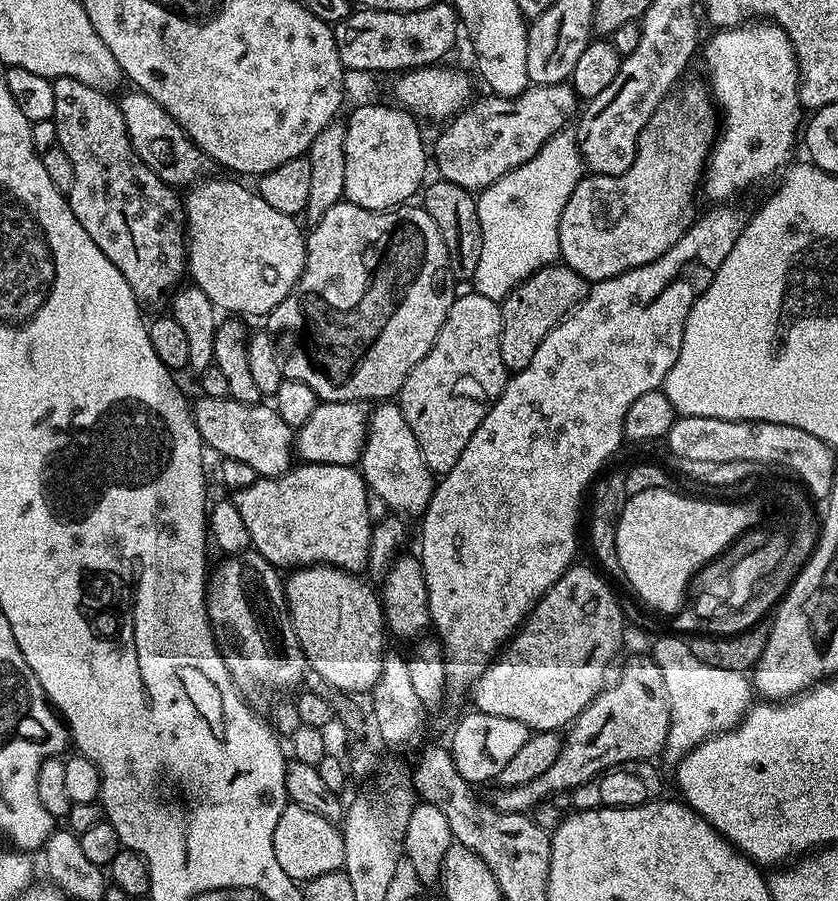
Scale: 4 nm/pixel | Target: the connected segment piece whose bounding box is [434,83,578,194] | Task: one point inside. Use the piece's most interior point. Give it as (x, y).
(483, 143)

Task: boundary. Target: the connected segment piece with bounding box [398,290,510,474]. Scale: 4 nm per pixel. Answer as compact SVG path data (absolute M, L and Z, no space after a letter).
M471 292L466 298L453 299L450 310L446 314L446 322L442 322L442 330L438 330L438 338L434 338L434 346L410 370L406 382L398 393L398 403L406 422L410 422L410 430L414 430L414 438L418 438L418 446L422 450L422 458L426 458L426 466L433 474L449 472L462 458L462 450L466 450L466 442L474 438L474 430L486 418L486 414L494 406L494 402L502 394L510 373L502 362L502 314L501 305L482 294Z

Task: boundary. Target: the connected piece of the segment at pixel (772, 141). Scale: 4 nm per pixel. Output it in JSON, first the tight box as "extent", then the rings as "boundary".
{"extent":[702,22,802,202],"boundary":[[[749,22],[747,24],[740,24],[737,28],[721,28],[713,31],[711,34],[713,36],[709,38],[708,45],[705,48],[703,45],[702,56],[704,52],[704,64],[708,67],[708,80],[712,83],[712,88],[710,86],[710,96],[718,109],[719,115],[722,117],[722,127],[719,129],[716,137],[716,143],[712,145],[712,154],[709,156],[704,169],[702,192],[703,195],[705,192],[710,199],[716,200],[712,202],[732,202],[735,201],[732,200],[735,196],[742,195],[747,188],[754,187],[759,180],[764,180],[767,176],[774,175],[776,171],[779,173],[781,170],[789,167],[790,161],[793,159],[793,157],[791,158],[792,147],[798,144],[798,133],[802,128],[802,120],[800,124],[800,112],[802,113],[802,105],[800,103],[800,71],[796,65],[796,55],[792,50],[792,43],[787,34],[774,23]]]}

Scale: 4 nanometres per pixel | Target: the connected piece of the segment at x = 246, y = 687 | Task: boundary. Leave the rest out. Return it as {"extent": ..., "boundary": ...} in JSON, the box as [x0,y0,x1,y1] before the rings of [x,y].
{"extent":[206,550,306,693],"boundary":[[[255,550],[229,555],[214,572],[215,568],[206,584],[208,621],[212,624],[216,645],[220,647],[220,657],[226,662],[241,692],[251,693],[255,684],[261,684],[264,688],[292,688],[295,684],[302,683],[306,661],[288,613],[288,600],[284,596],[281,573]]]}

